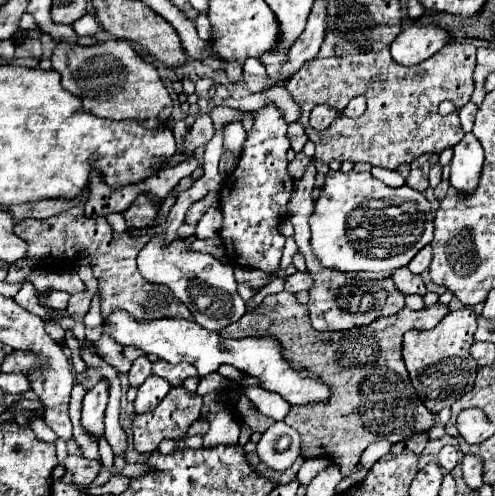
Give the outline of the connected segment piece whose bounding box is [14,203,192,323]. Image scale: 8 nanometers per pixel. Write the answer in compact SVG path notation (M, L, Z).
M84 203L42 221L24 219L14 225L14 233L28 243L26 257L42 261L52 271L58 271L58 261L74 263L74 259L92 255L92 271L94 277L98 279L100 309L104 317L110 315L112 311L122 309L142 323L164 317L192 319L190 311L178 299L174 299L168 287L150 283L140 275L136 267L136 257L142 249L142 237L132 237L126 231L114 233L104 217L86 217Z

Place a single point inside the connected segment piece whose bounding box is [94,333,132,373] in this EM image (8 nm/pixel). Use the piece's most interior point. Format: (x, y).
(108, 349)

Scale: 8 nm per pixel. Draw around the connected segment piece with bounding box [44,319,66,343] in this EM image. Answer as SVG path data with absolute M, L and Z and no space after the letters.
M51 319L44 321L46 332L52 337L56 343L62 343L66 339L65 331L57 323L54 323Z

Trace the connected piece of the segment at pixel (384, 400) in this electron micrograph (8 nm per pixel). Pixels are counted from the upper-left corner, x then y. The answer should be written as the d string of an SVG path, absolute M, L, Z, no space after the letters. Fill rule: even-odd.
M280 291L276 295L264 297L264 301L258 307L252 307L244 313L242 319L228 325L222 333L232 337L248 337L248 335L272 335L276 337L284 347L284 357L292 363L292 367L308 369L310 373L320 375L330 387L332 387L332 399L328 403L308 405L308 407L290 407L290 413L286 417L286 425L296 429L300 433L300 451L302 457L324 457L324 459L340 459L342 475L348 477L356 463L360 461L362 451L376 441L386 439L388 443L404 441L416 433L428 433L436 421L434 415L424 407L424 403L418 399L408 371L402 361L402 335L410 329L432 329L436 327L444 315L448 313L446 305L432 305L430 309L412 311L404 307L398 315L382 317L376 323L368 327L354 327L352 331L314 331L314 327L308 323L310 313L306 305L300 305L296 297L288 291Z

